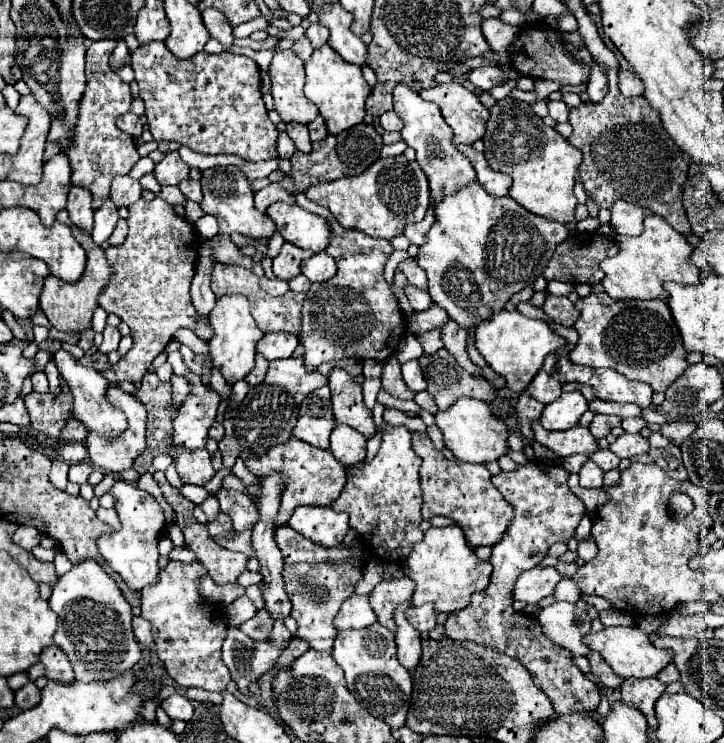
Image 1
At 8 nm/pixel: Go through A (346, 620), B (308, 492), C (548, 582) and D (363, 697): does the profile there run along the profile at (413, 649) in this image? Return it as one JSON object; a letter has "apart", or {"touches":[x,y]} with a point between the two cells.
{"A":"apart","B":"apart","C":"apart","D":{"touches":[397,656]}}

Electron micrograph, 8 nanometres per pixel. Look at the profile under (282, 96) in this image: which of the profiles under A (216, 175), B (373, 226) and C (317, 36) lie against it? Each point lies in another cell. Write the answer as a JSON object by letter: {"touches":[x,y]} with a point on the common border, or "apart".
{"A":"apart","B":"apart","C":"apart"}

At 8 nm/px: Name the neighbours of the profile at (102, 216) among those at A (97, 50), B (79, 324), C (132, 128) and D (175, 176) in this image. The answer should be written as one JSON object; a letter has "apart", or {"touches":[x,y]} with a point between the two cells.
{"A":{"touches":[102,205]},"B":{"touches":[94,240]},"C":"apart","D":"apart"}

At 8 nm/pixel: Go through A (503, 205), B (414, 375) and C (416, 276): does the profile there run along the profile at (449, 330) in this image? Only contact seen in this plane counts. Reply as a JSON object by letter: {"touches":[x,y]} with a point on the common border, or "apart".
{"A":{"touches":[457,323]},"B":"apart","C":"apart"}

